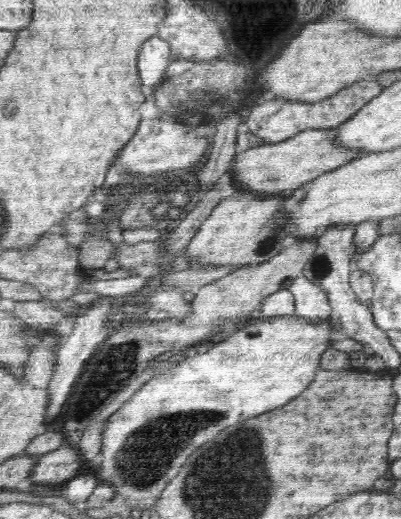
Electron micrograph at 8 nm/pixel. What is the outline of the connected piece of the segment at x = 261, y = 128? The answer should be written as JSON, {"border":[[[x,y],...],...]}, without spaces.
{"border":[[[369,76],[344,87],[335,95],[315,103],[290,101],[290,99],[279,99],[278,97],[277,99],[269,99],[269,101],[263,101],[253,106],[249,117],[242,124],[242,129],[244,132],[249,132],[263,139],[265,144],[279,143],[284,139],[293,138],[301,131],[335,129],[343,125],[347,119],[351,119],[357,110],[377,97],[384,88],[375,77]]]}

